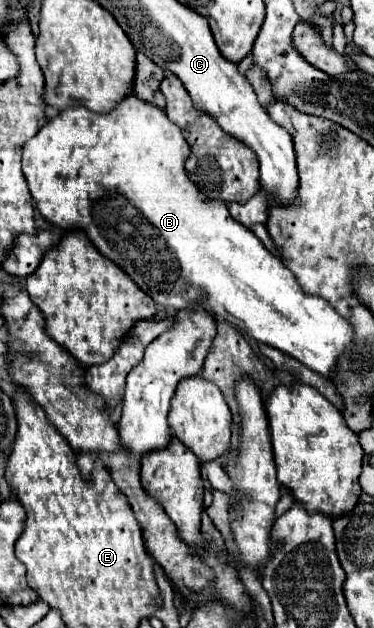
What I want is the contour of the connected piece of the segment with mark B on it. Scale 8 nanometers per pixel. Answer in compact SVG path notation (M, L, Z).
M131 92L107 114L95 114L89 108L71 106L71 108L61 110L55 118L49 118L41 126L41 130L31 140L27 140L25 146L23 146L23 174L27 178L29 192L31 192L33 200L35 200L35 204L37 204L39 212L43 214L43 218L47 218L49 222L61 226L63 230L71 230L75 226L75 228L87 232L87 236L99 248L99 252L105 254L109 260L117 262L117 266L121 266L141 290L151 294L151 298L155 300L157 306L167 308L167 310L173 310L173 308L175 310L185 310L189 306L201 306L207 312L213 312L217 318L223 318L225 322L231 322L241 332L255 338L257 342L277 348L277 350L289 354L291 358L299 360L301 364L305 364L313 372L329 378L333 374L333 368L339 364L339 358L355 342L353 326L341 314L337 314L337 310L331 304L327 304L325 298L303 292L303 288L299 286L293 272L277 256L273 256L251 230L247 230L245 226L239 226L239 222L235 222L231 218L231 214L229 214L227 206L223 206L223 202L203 202L203 198L199 198L199 190L195 190L195 184L187 178L187 174L183 170L183 162L185 162L187 156L189 156L189 146L187 146L187 142L183 138L183 132L167 120L167 116L165 116L165 112L161 108L151 106L149 102L141 100L135 92Z

